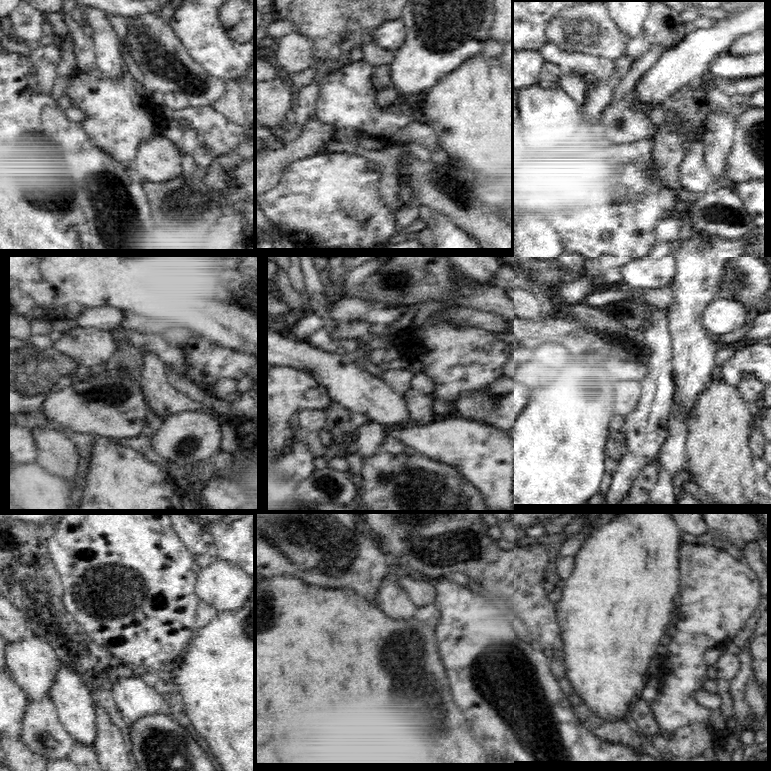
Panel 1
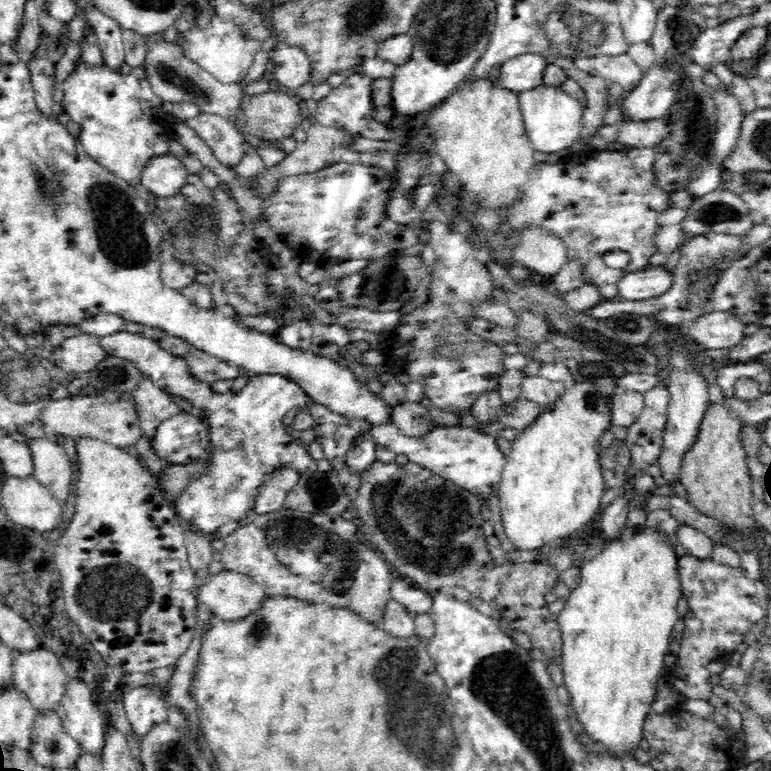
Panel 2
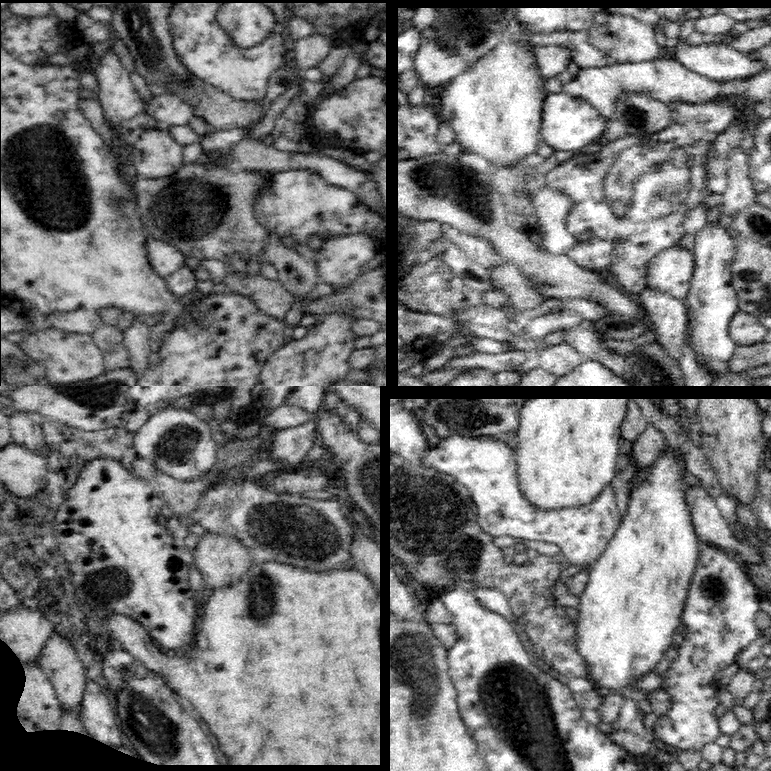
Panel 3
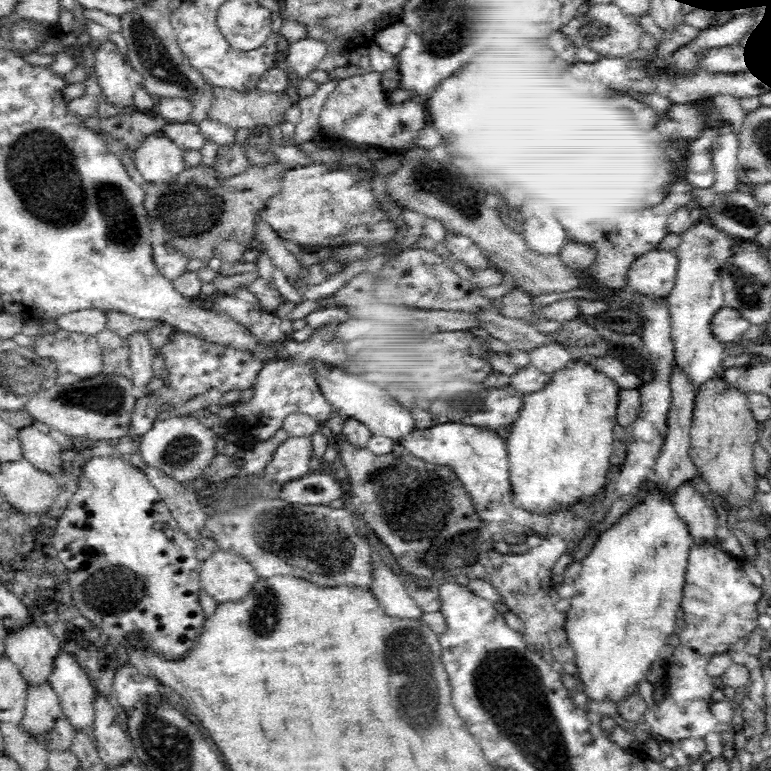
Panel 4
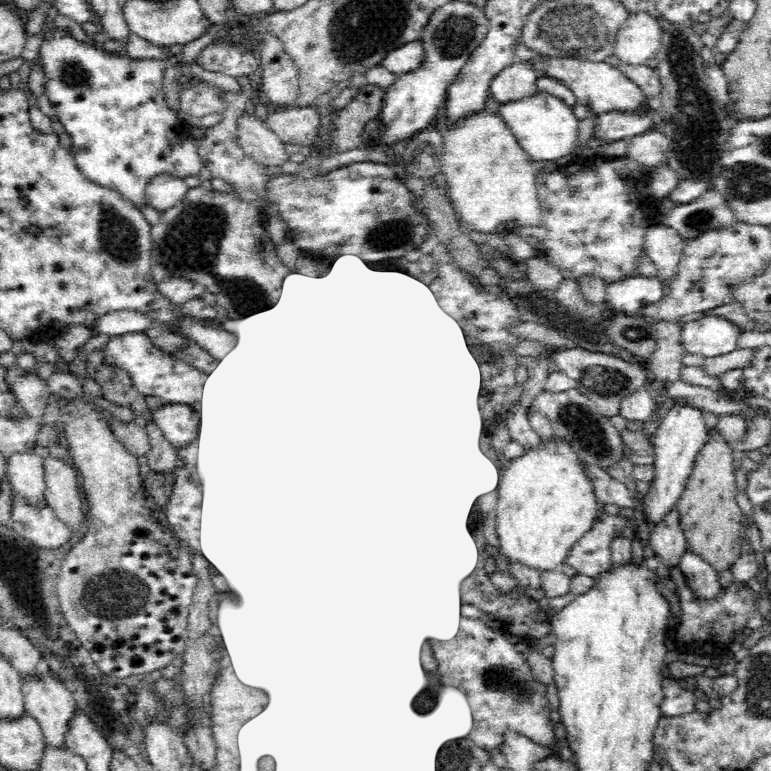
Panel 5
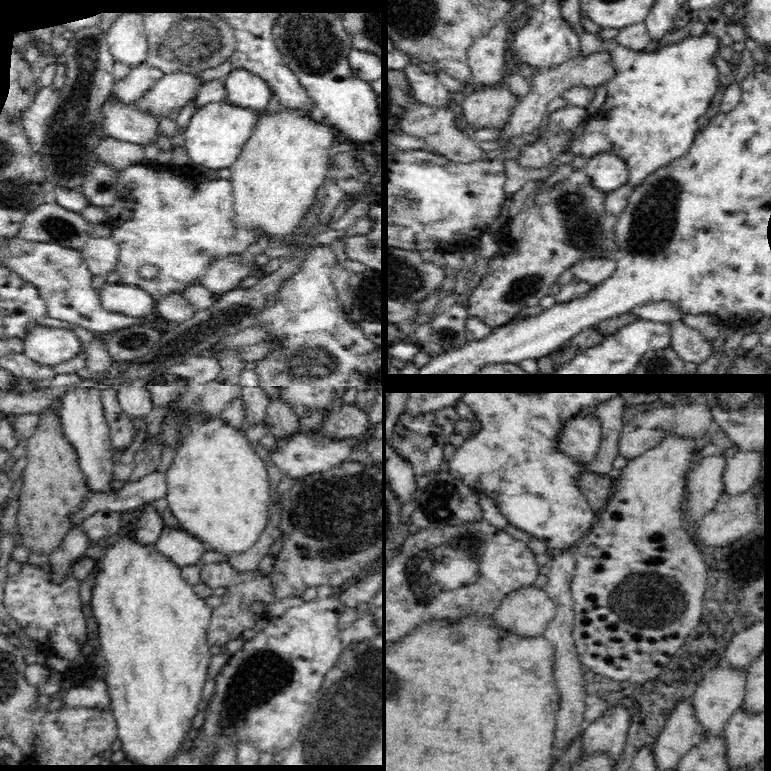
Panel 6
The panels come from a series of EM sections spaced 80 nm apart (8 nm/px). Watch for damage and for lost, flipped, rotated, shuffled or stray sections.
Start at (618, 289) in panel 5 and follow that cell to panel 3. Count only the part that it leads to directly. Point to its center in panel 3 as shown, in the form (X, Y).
(672, 271)

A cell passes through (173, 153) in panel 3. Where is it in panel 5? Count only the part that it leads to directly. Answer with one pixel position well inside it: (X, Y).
(164, 193)

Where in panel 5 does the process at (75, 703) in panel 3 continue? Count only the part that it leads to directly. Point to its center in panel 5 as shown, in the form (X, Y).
(83, 739)

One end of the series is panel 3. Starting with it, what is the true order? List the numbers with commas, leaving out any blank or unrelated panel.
3, 4, 1, 2, 6, 5

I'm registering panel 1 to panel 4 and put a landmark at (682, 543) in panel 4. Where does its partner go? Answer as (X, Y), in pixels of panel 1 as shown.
(677, 533)

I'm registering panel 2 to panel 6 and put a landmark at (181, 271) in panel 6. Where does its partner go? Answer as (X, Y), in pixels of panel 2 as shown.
(584, 259)

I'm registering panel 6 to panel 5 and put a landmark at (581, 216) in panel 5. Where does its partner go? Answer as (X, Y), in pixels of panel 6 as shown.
(184, 228)

